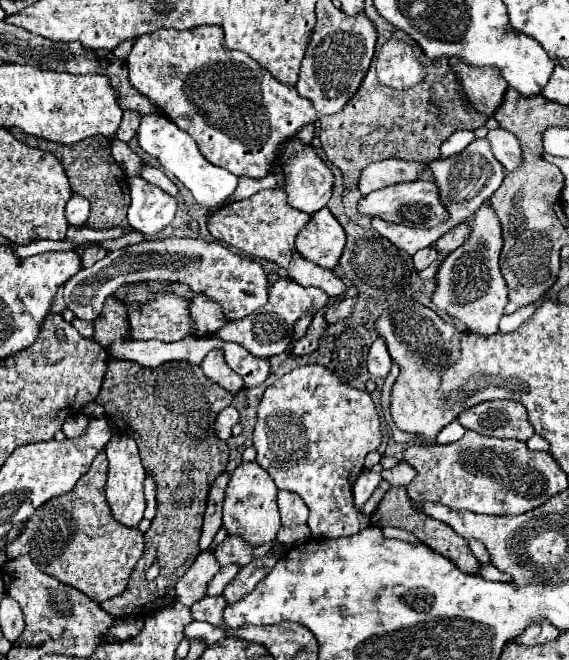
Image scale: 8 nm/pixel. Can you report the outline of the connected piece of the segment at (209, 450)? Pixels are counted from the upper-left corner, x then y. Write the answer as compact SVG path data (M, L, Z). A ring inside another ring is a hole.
M109 358L101 392L95 398L99 404L105 406L105 412L109 420L113 422L113 428L117 430L117 434L129 436L137 442L141 462L145 470L155 476L155 482L157 482L157 514L151 522L151 528L145 532L143 556L135 564L135 570L131 572L127 588L119 596L113 596L101 604L103 610L115 618L119 616L147 618L155 610L163 610L175 602L175 582L189 570L189 566L195 562L195 558L201 552L199 538L201 538L203 512L205 512L209 486L227 468L227 458L229 458L229 448L225 442L221 442L215 436L213 422L215 422L215 416L223 408L231 406L233 396L227 394L227 390L223 390L215 382L211 382L211 378L207 378L197 364L171 360L169 374L159 376L159 370L161 368L145 368L131 360ZM153 564L159 564L159 576L153 582L147 582L145 574Z

